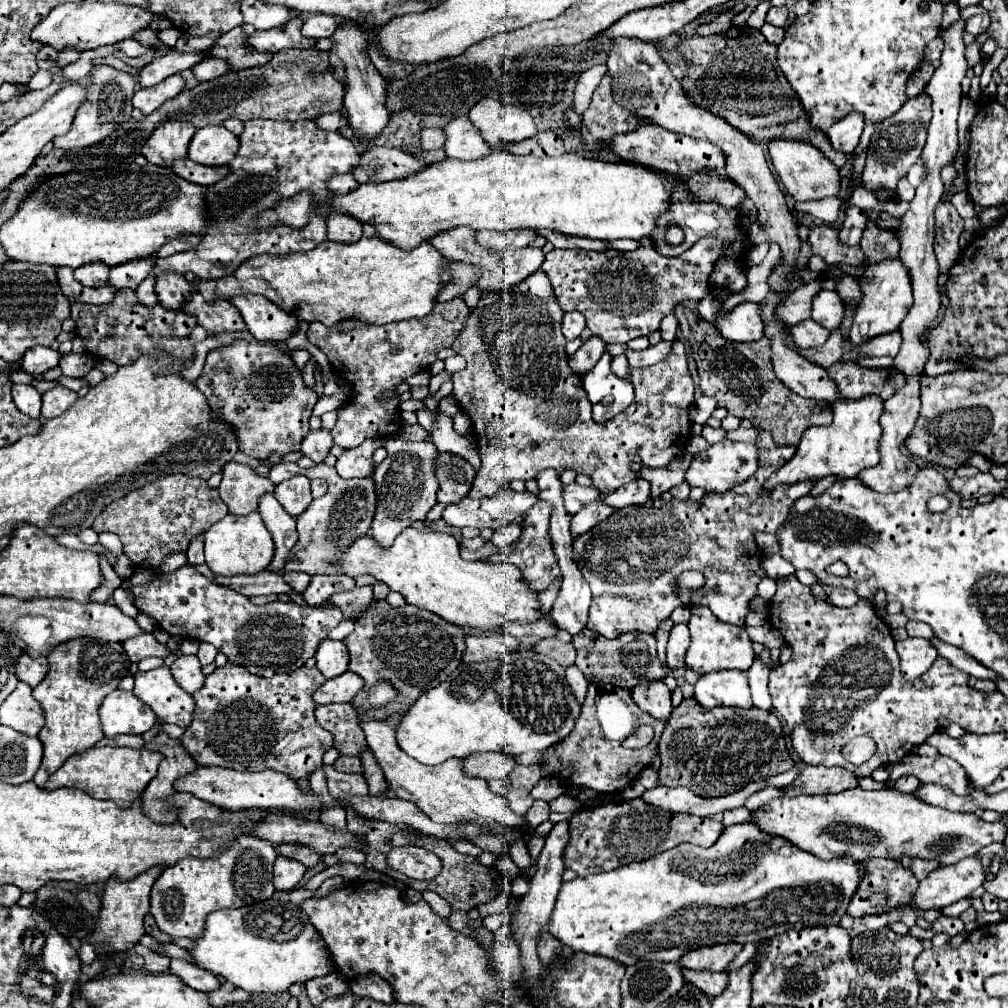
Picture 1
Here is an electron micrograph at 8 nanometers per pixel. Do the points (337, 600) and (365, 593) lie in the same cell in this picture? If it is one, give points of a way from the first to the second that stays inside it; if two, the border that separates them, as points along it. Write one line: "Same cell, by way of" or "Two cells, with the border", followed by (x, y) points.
Same cell, by way of (351, 596)

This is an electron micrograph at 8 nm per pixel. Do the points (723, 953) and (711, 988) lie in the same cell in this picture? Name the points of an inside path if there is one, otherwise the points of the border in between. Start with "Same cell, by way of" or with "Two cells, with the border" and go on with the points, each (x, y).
Two cells, with the border (679, 966), (684, 966), (688, 969), (693, 970), (706, 970), (715, 972), (727, 971)

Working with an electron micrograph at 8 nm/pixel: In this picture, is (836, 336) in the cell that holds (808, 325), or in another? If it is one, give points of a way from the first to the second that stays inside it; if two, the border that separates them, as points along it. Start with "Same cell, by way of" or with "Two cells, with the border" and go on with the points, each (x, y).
Two cells, with the border (789, 337), (793, 338), (796, 345), (809, 349), (823, 345), (828, 340), (831, 332)

